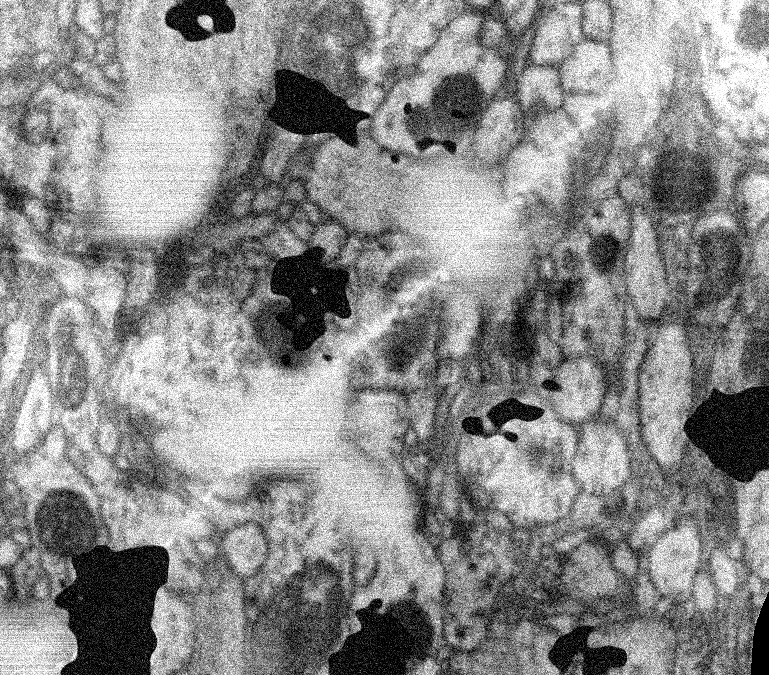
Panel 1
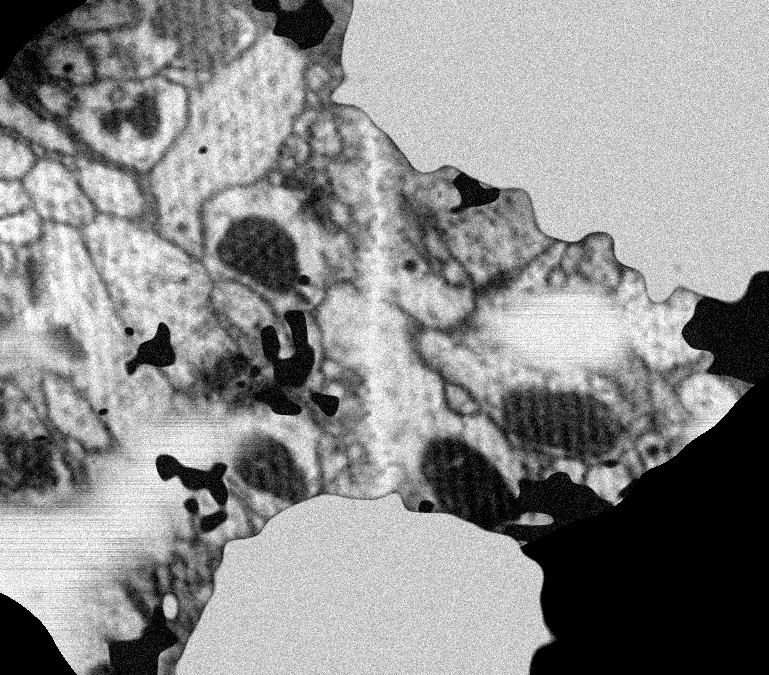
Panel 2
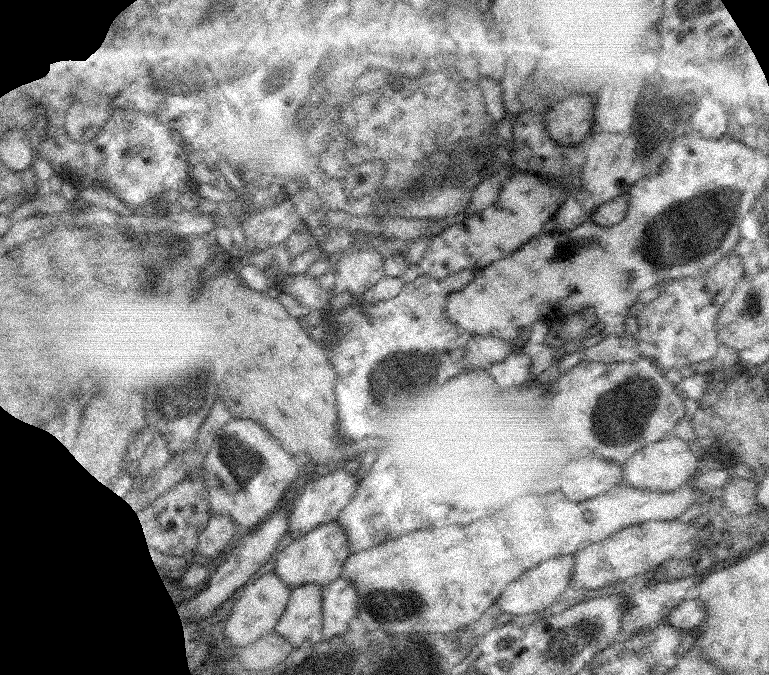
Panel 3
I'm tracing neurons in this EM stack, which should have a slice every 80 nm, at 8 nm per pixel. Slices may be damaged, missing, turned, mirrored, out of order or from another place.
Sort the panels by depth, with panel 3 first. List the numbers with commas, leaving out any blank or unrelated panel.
3, 2, 1

